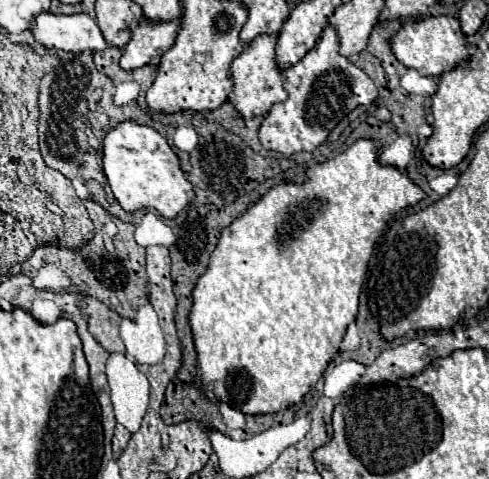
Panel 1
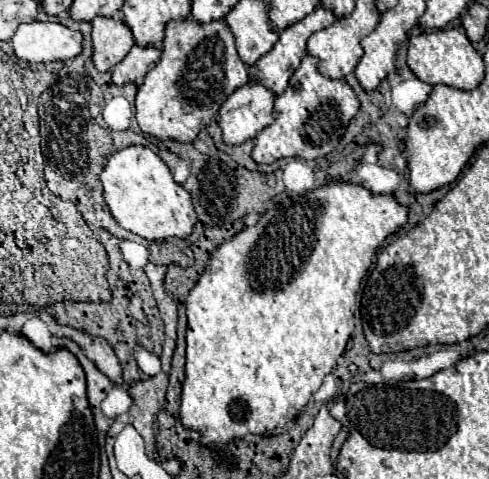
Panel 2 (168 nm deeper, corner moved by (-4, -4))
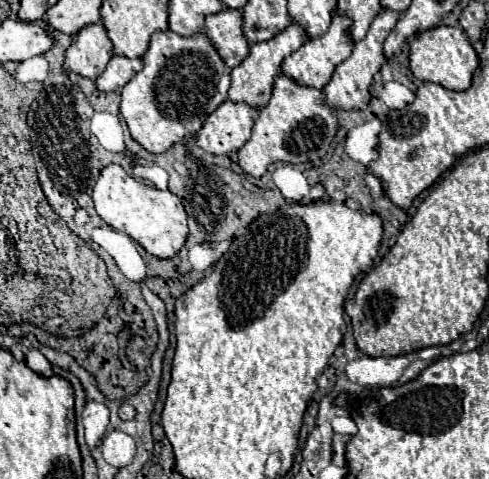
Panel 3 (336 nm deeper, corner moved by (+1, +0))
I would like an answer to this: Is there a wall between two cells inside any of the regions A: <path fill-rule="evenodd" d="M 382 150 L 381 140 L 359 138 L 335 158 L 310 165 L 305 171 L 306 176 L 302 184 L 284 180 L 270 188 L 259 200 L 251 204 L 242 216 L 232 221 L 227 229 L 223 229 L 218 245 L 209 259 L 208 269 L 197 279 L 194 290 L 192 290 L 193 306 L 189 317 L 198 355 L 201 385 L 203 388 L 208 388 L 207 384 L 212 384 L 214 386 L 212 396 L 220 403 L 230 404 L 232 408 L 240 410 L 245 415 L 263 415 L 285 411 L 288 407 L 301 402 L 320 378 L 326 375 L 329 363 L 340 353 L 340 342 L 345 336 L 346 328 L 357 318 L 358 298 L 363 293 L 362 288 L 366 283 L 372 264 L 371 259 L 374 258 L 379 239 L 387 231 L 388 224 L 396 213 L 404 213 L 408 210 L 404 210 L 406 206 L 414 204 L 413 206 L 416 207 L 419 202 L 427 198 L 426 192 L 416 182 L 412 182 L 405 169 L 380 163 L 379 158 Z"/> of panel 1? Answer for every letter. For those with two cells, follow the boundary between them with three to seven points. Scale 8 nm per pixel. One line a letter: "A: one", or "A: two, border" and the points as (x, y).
A: one

